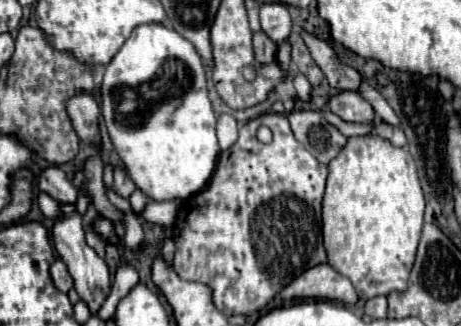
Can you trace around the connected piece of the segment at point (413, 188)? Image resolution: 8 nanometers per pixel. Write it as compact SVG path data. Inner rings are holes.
M371 135L349 137L347 147L343 147L343 151L337 155L337 159L333 159L329 163L327 189L325 189L325 197L323 197L323 245L325 245L325 251L327 251L327 263L335 271L339 271L343 277L347 277L363 299L371 299L371 297L377 297L377 295L389 295L391 291L407 291L409 271L413 267L417 243L419 243L419 237L421 237L423 211L425 211L425 199L423 199L423 191L421 191L419 177L417 177L417 167L415 167L415 161L413 161L411 153L405 151L405 149L393 147L389 141L385 141L381 137L371 137Z

